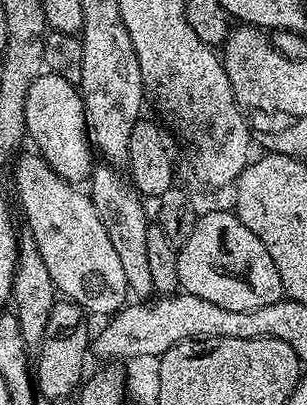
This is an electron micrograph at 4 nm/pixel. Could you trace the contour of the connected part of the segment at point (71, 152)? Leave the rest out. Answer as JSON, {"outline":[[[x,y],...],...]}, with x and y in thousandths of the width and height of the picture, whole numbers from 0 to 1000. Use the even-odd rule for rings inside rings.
{"outline":[[[163,178],[137,180],[134,190],[111,193],[88,227],[81,319],[101,351],[107,341],[111,356],[124,360],[111,363],[127,373],[134,388],[147,390],[160,412],[215,449],[264,454],[264,447],[274,452],[293,437],[309,407],[306,373],[296,368],[296,333],[277,306],[277,252],[264,244],[264,225],[248,210],[225,205],[202,188]]]}

